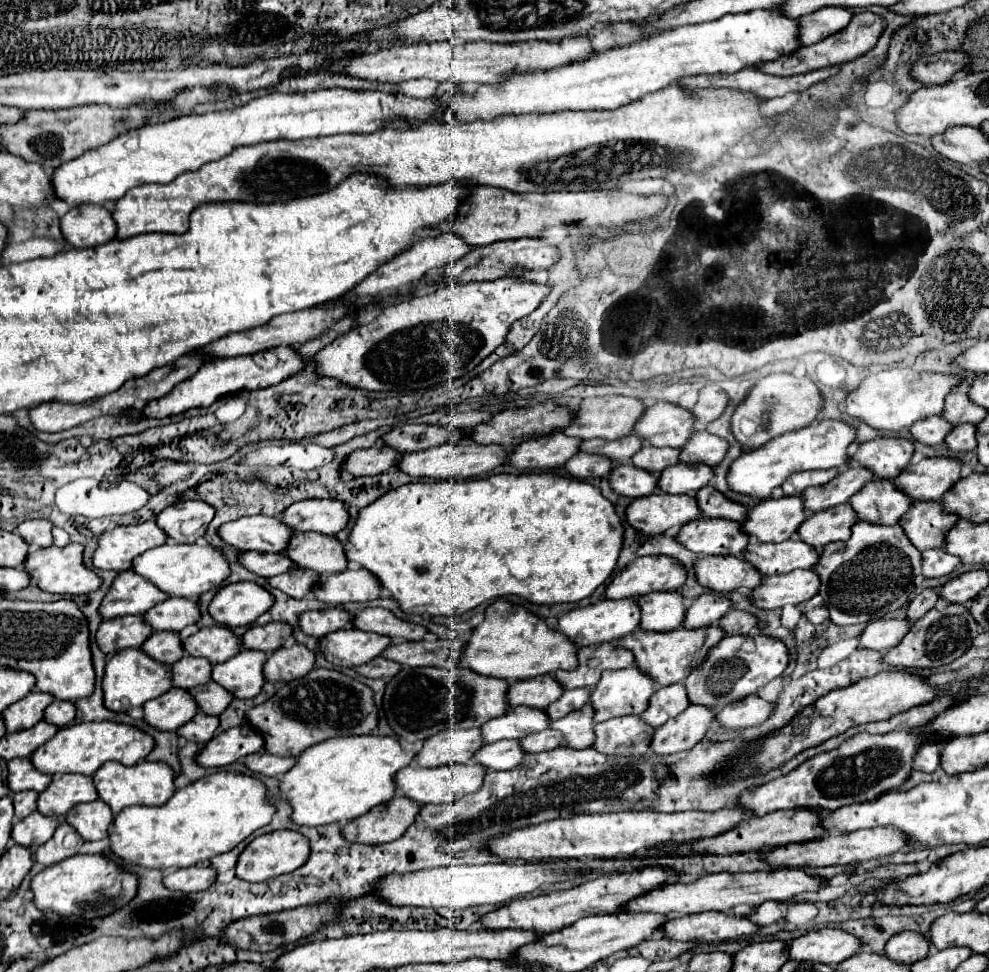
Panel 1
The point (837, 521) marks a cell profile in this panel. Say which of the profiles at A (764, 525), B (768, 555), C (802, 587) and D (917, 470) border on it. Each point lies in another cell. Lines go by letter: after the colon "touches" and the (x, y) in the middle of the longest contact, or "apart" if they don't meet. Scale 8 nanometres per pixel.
A: touches (801, 525)
B: touches (807, 543)
C: apart
D: apart

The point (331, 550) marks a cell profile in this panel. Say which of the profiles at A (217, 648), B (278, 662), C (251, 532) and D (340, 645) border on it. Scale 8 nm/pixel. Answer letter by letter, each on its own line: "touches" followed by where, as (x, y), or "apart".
A: apart
B: apart
C: touches (289, 541)
D: apart

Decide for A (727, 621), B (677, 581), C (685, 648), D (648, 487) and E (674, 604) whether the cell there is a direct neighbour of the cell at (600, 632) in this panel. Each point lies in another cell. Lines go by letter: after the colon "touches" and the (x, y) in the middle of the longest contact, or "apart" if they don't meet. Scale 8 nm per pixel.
A: apart
B: touches (620, 598)
C: touches (628, 634)
D: apart
E: touches (640, 612)

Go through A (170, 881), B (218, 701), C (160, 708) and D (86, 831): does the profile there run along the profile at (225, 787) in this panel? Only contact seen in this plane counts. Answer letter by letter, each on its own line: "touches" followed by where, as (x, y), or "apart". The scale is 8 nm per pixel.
A: touches (183, 868)
B: apart
C: apart
D: touches (111, 825)

